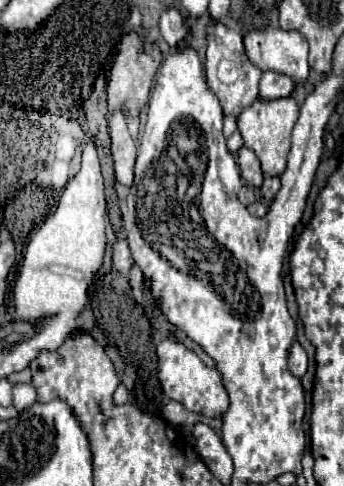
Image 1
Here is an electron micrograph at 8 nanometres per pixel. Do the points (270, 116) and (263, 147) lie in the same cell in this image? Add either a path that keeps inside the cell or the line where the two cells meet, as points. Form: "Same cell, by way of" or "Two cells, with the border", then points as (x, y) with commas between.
Same cell, by way of (275, 142)

